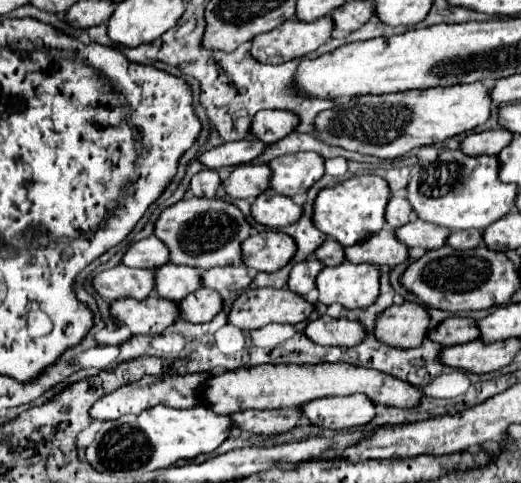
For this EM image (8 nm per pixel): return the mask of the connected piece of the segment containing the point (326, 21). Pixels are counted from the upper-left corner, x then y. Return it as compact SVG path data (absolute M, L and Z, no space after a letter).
M322 16L314 22L290 18L272 32L256 36L250 54L264 64L284 64L318 50L332 36L332 30L334 20L330 16Z

